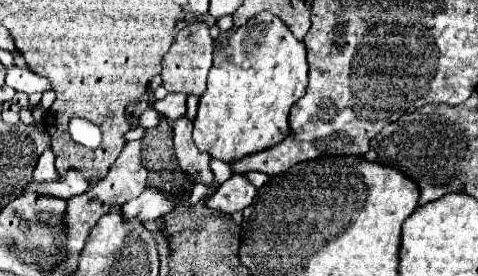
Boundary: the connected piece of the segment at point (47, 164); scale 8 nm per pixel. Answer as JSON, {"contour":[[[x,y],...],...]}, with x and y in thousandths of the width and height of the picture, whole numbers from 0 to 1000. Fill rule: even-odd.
{"contour":[[[96,543],[84,565],[84,580],[79,580],[75,609],[71,609],[71,645],[75,652],[109,652],[117,638],[121,638],[121,623],[113,609],[113,551],[109,543]]]}

